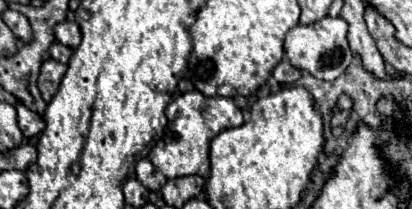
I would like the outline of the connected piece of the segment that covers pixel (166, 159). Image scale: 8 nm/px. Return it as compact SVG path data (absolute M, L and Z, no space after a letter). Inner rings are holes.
M194 90L188 94L180 94L174 98L166 108L168 126L162 136L162 140L152 148L148 154L150 162L166 176L166 178L180 178L180 176L208 176L210 174L210 160L208 160L208 148L210 140L220 134L226 128L240 126L244 122L240 108L234 104L232 98L224 96L204 96L202 92Z

